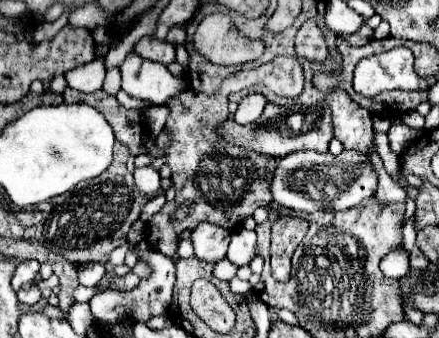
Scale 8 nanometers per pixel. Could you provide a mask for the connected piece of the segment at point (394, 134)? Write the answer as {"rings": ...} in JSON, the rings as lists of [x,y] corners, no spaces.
{"rings":[[[393,119],[389,129],[389,145],[396,154],[401,155],[411,143],[415,143],[417,135],[419,131],[413,131],[407,125],[403,125],[399,119]]]}

